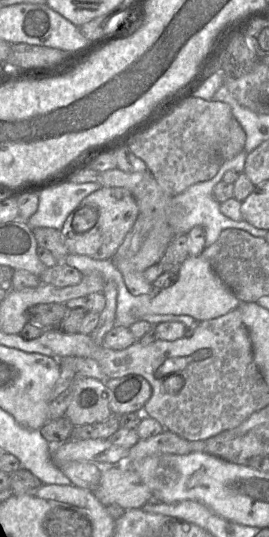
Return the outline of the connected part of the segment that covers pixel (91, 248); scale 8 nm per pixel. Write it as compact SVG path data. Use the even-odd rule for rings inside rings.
M101 187L86 196L68 215L61 233L70 254L97 260L111 259L133 227L139 208L133 195L121 187Z

